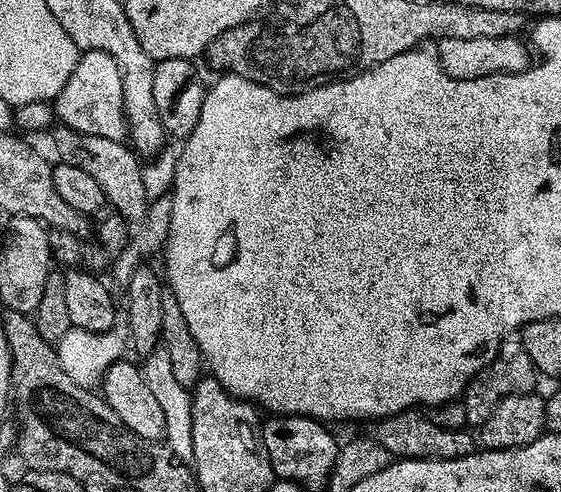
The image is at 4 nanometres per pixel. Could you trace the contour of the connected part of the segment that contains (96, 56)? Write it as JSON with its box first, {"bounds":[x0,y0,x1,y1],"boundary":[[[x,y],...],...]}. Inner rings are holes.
{"bounds":[53,51,128,140],"boundary":[[[105,51],[80,52],[77,67],[73,67],[73,75],[69,75],[65,87],[61,87],[55,97],[53,108],[55,121],[60,126],[85,135],[101,135],[101,139],[128,140],[123,76],[117,67],[117,59]]]}

